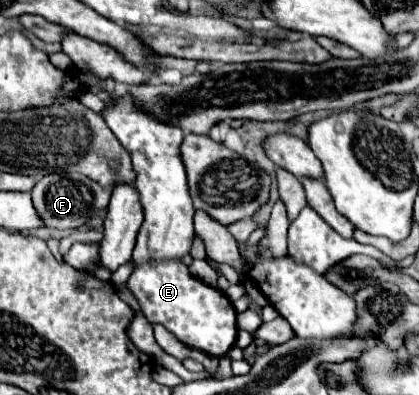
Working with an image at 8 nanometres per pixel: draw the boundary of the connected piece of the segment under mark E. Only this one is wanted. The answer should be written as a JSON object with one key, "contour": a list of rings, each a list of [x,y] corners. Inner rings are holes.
{"contour":[[[129,95],[115,97],[115,103],[107,105],[103,113],[105,123],[133,159],[133,169],[137,173],[135,183],[145,215],[133,251],[133,263],[137,267],[129,277],[127,287],[139,299],[149,323],[161,323],[187,347],[223,357],[229,353],[237,337],[237,311],[225,293],[195,279],[189,275],[187,267],[177,261],[177,257],[189,253],[195,235],[195,207],[191,203],[185,165],[179,151],[183,131],[137,111],[131,101],[133,99]]]}

